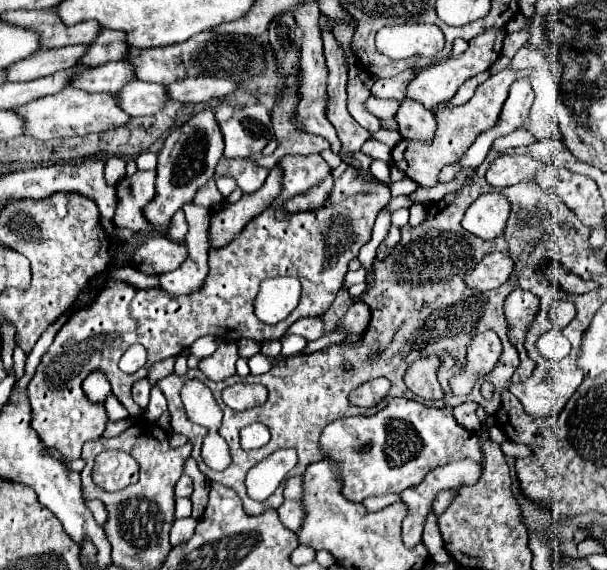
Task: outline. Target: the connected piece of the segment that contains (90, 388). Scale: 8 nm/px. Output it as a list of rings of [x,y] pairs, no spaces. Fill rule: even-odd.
[[[93,372],[83,380],[83,392],[89,402],[105,402],[111,394],[111,384],[107,382],[103,372]]]

